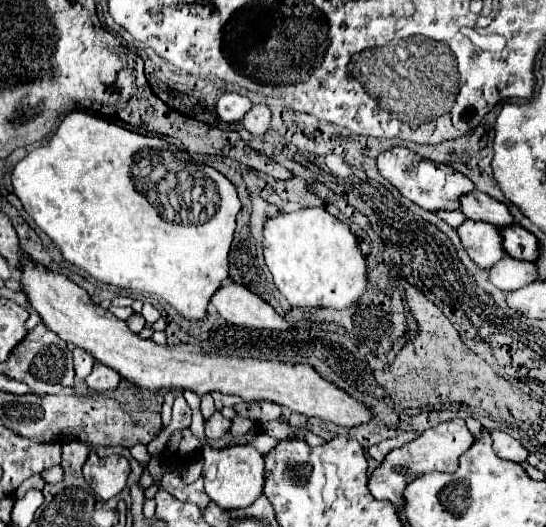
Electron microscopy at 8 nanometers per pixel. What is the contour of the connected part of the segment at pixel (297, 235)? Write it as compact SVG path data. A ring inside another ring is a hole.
M324 207L300 209L296 213L280 213L276 217L270 217L264 225L266 265L272 271L278 291L296 307L332 307L332 309L352 307L368 289L366 255L360 251L358 245L360 239L352 233L352 229L334 215L330 215Z

